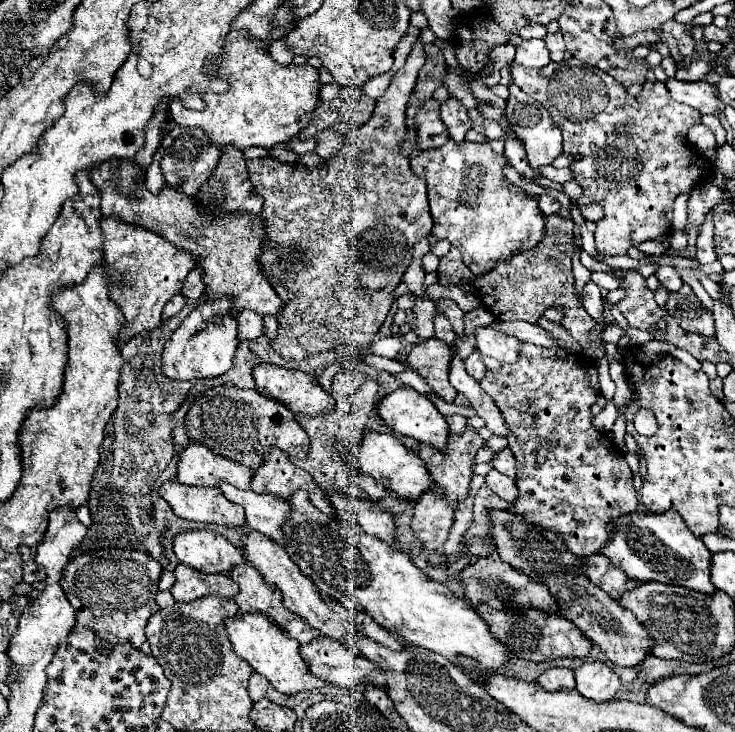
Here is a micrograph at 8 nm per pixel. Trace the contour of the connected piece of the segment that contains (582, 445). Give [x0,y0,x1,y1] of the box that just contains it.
[480,344,638,556]

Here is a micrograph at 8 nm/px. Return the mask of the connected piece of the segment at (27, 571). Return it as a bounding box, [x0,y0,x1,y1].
[18,544,44,584]

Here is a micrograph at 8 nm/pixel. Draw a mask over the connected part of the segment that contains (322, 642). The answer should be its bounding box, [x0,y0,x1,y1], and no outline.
[300,636,386,688]

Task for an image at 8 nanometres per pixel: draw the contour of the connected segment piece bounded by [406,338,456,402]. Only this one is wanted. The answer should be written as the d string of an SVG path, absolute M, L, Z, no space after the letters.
M430 338L424 340L424 344L416 344L410 354L406 364L420 374L426 384L446 402L454 402L456 390L448 384L448 372L450 372L450 362L452 362L452 350L448 344Z

